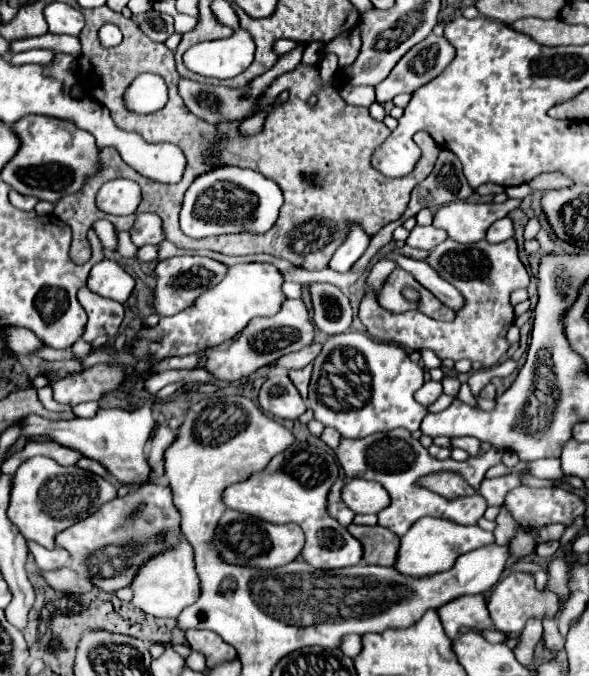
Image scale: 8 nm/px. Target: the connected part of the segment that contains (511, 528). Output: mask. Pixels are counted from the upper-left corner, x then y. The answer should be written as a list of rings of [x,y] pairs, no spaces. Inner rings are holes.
[[[501,506],[501,510],[499,510],[499,516],[497,516],[495,522],[497,523],[497,527],[494,530],[495,542],[497,544],[509,544],[509,540],[511,540],[511,536],[515,534],[515,528],[517,528],[517,523],[507,512],[507,508],[505,506]]]

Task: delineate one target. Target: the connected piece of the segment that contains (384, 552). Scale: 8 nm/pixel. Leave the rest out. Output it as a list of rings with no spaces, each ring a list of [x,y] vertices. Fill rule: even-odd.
[[[349,524],[351,536],[363,544],[363,560],[377,566],[393,566],[399,548],[399,536],[383,526],[357,526]]]

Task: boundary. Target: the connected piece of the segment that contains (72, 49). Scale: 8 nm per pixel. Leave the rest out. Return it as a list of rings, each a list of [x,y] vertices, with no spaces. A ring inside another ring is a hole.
[[[37,36],[37,38],[25,38],[11,42],[11,52],[25,52],[31,49],[50,49],[55,52],[65,52],[65,54],[81,54],[81,44],[75,36]]]

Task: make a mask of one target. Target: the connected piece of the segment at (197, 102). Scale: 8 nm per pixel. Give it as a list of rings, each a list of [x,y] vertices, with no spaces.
[[[299,44],[297,48],[289,50],[287,54],[279,56],[279,60],[275,62],[273,68],[269,68],[263,76],[257,76],[253,80],[253,84],[247,84],[243,88],[227,88],[227,86],[209,86],[209,84],[201,84],[201,82],[195,82],[195,80],[189,80],[189,78],[181,78],[179,80],[179,96],[183,98],[185,106],[199,118],[211,122],[211,124],[217,124],[217,122],[225,122],[225,120],[237,120],[237,118],[243,118],[247,116],[247,112],[253,110],[253,104],[257,104],[259,96],[263,94],[263,90],[277,78],[281,76],[283,72],[289,72],[293,70],[299,62],[301,62],[301,56],[303,56],[303,48],[305,44]]]

